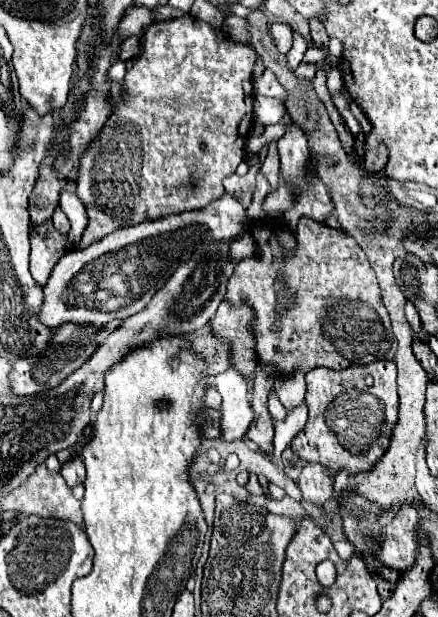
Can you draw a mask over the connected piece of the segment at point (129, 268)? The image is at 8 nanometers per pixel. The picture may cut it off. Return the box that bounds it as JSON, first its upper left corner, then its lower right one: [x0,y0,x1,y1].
[40,193,244,327]

